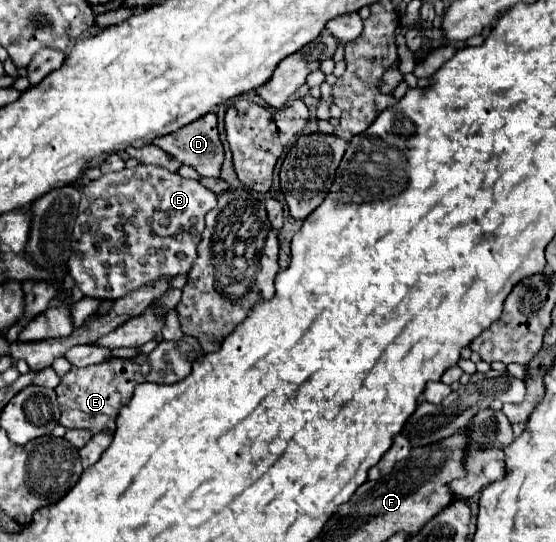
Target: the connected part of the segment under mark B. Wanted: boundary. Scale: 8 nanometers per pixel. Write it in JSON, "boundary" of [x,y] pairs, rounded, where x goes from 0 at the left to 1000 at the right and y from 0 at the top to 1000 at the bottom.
{"boundary":[[[250,303],[243,310],[225,310],[218,317],[203,317],[203,321],[189,321],[178,332],[164,332],[153,347],[149,347],[149,362],[146,362],[146,380],[142,380],[142,395],[138,395],[138,417],[131,424],[131,469],[124,476],[124,506],[131,509],[131,517],[138,520],[142,535],[153,546],[167,546],[167,550],[185,550],[185,554],[210,554],[221,550],[243,535],[250,535],[261,524],[282,520],[293,509],[318,509],[318,506],[336,506],[347,491],[347,483],[354,480],[354,454],[362,446],[362,428],[369,424],[369,395],[376,387],[383,387],[390,380],[390,358],[379,354],[376,347],[369,347],[362,336],[354,332],[333,332],[322,321],[308,321],[297,310],[286,306],[268,306],[268,303]]]}

